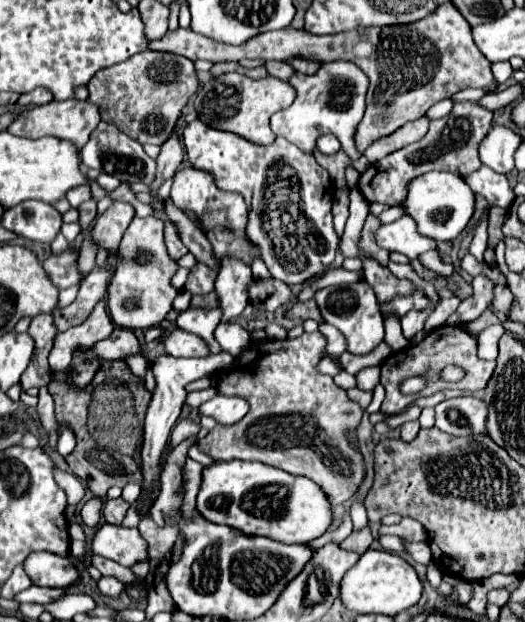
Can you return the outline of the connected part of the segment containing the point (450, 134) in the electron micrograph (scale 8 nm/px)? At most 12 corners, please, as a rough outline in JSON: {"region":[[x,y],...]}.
{"region":[[456,104],[420,142],[370,164],[368,202],[394,206],[430,170],[468,176],[492,112]]}

